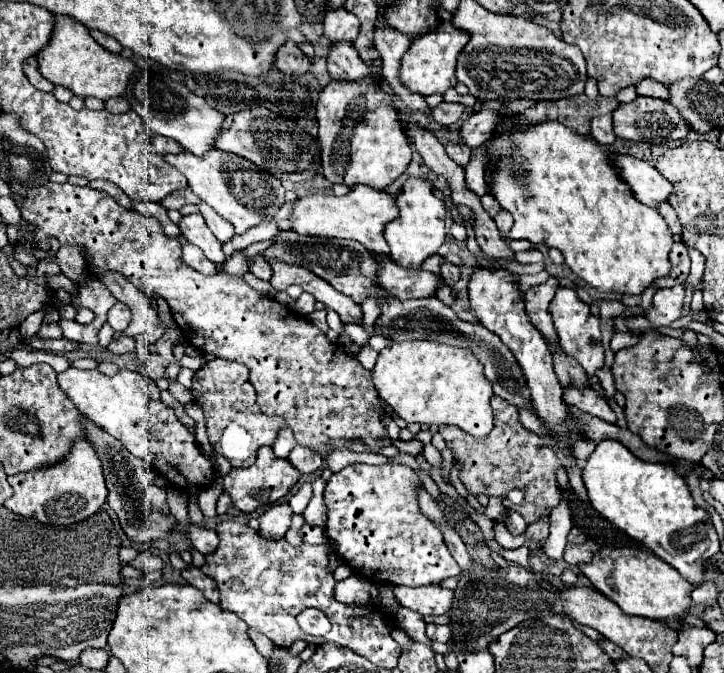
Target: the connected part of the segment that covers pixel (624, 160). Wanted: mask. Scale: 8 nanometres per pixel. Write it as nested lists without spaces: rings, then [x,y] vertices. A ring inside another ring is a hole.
[[[614,156],[614,164],[620,176],[632,188],[634,196],[650,208],[658,208],[662,202],[668,202],[670,194],[674,192],[672,184],[644,160],[634,156]]]

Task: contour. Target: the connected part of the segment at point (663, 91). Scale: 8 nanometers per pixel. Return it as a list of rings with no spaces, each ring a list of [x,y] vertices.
[[[652,78],[640,82],[636,88],[638,88],[638,94],[642,94],[642,96],[652,96],[652,98],[660,98],[660,100],[670,100],[670,90],[668,90],[668,86],[660,84],[660,82],[652,80]]]

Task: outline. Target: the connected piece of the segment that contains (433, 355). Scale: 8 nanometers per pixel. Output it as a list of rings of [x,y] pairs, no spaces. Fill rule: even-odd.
[[[428,340],[392,342],[378,354],[372,370],[378,396],[406,422],[428,426],[454,424],[464,432],[482,438],[492,430],[492,386],[472,352]]]

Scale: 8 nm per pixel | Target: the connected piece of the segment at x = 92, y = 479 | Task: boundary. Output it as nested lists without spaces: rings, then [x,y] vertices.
[[[78,440],[78,444],[72,446],[68,460],[52,468],[38,468],[38,470],[8,476],[8,482],[14,488],[14,496],[8,498],[4,506],[20,516],[36,518],[44,524],[66,526],[66,524],[86,520],[88,516],[98,512],[106,502],[102,464],[92,444],[88,444],[88,440]]]

